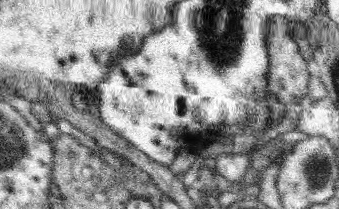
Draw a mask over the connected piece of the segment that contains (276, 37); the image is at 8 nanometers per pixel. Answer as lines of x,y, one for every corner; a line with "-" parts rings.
277,16
268,23
267,51
268,51
268,84
266,93
275,95
279,103
297,105
307,95
309,72
306,59
293,47
293,52
287,53
291,45
287,45
287,35
291,34
290,22
283,16

